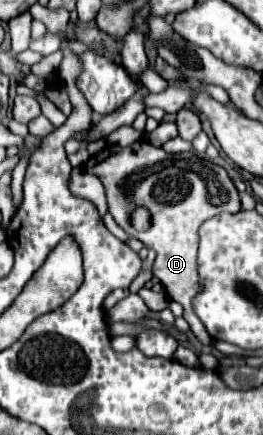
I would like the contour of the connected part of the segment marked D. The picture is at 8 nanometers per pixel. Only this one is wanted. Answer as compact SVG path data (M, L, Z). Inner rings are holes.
M140 139L128 147L108 145L102 157L90 157L86 161L86 171L104 183L108 211L112 213L114 221L130 237L140 239L148 249L156 251L156 263L152 269L154 277L164 285L168 297L184 307L184 319L188 321L192 333L204 345L210 345L212 337L192 309L192 301L200 291L198 227L208 217L240 211L238 189L230 181L228 173L220 165L214 165L192 153L170 155L162 147L150 145L146 139ZM198 173L206 173L206 181ZM136 207L146 207L150 211L152 223L146 231L138 231L130 223L130 213Z

